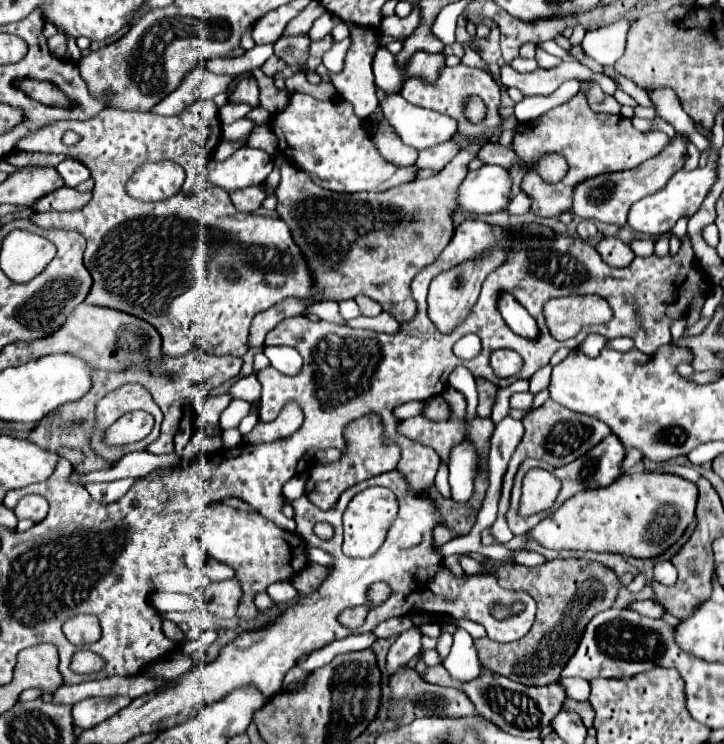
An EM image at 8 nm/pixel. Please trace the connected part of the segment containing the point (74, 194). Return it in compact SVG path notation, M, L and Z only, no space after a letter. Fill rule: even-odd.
M67 186L57 188L57 192L49 192L47 196L41 196L33 204L33 210L37 212L49 212L49 210L77 210L83 208L91 200L91 192L79 192Z

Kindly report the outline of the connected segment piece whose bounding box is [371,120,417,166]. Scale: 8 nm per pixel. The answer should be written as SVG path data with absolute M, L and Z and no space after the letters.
M385 120L373 124L371 136L373 136L373 144L375 144L377 152L379 152L385 160L389 160L389 162L393 162L393 164L397 164L397 166L413 166L413 164L415 164L417 152L415 152L413 148L405 146L405 144L397 138L397 134L393 134L393 128L391 128Z

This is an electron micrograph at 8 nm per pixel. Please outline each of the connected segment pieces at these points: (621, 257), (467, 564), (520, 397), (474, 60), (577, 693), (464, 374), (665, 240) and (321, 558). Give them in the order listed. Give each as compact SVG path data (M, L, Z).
M605 238L601 240L597 246L595 246L601 254L601 258L609 264L609 266L615 266L615 268L625 268L629 266L629 262L635 258L633 250L629 248L629 244L625 244L623 240L619 238Z
M461 554L461 556L459 556L459 564L461 564L461 568L463 568L463 572L465 572L465 574L483 574L481 564L479 564L477 560L473 560L473 558L469 558L469 556L465 556L465 554Z
M527 390L527 392L517 392L511 396L511 408L517 408L517 410L529 410L533 406L533 394Z
M464 45L463 47L464 56L461 58L461 64L467 64L467 66L470 67L483 68L483 70L487 72L487 65L481 60L481 58L479 58L479 54L475 54L475 50L467 45Z
M561 678L559 684L565 688L567 698L573 700L587 700L589 696L589 682L581 678Z
M457 366L449 374L449 386L453 388L467 388L467 398L469 398L469 416L475 416L475 406L477 406L477 390L475 390L475 378L469 374L465 366Z
M666 232L660 236L655 243L654 254L659 257L663 257L669 253L669 241L672 236L672 232Z
M309 548L309 562L315 562L315 564L323 564L323 566L331 566L333 562L333 556L321 548Z

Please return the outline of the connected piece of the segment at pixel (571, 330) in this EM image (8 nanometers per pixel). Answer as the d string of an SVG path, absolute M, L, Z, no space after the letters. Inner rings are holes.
M569 296L547 302L545 318L551 334L557 340L567 340L585 326L607 324L613 318L613 310L601 296Z

